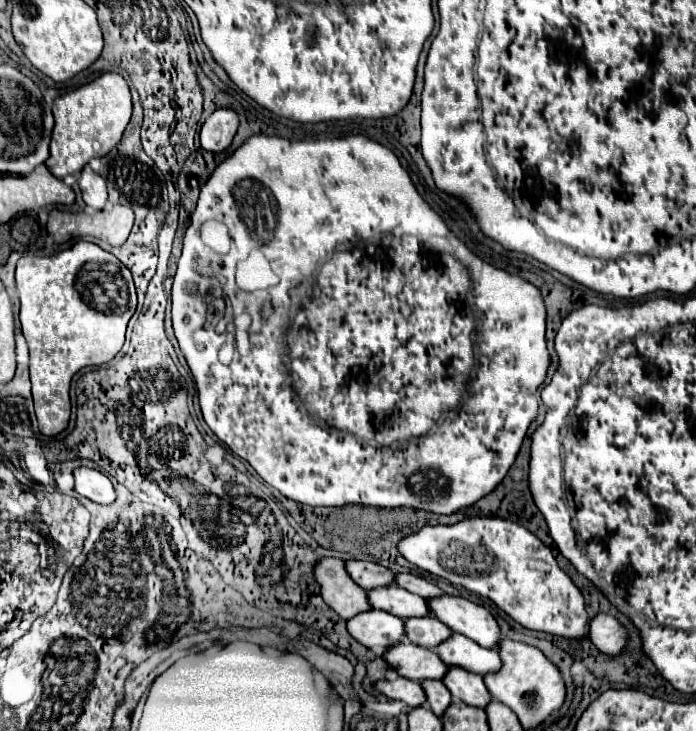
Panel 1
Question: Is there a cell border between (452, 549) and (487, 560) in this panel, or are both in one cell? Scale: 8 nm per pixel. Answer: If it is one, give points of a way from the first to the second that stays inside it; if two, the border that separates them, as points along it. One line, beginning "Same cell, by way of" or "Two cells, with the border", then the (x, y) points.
Same cell, by way of (467, 561)

